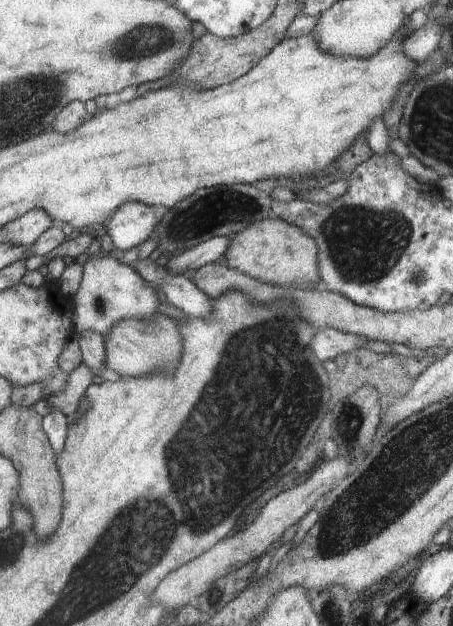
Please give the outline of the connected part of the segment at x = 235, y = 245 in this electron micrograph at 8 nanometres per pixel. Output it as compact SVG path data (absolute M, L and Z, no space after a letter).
M277 216L263 217L248 224L231 236L231 242L222 259L232 269L274 286L308 287L310 282L321 282L317 242L302 228Z

